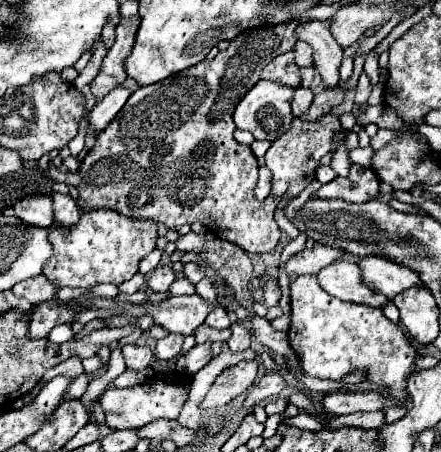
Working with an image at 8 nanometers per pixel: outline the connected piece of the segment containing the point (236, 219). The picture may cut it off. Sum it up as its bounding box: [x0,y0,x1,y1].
[78,21,300,253]

